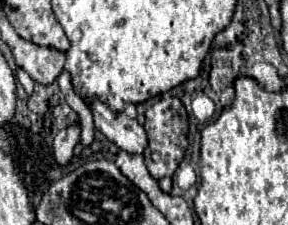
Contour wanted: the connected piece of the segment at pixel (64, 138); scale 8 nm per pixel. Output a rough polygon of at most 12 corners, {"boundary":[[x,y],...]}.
{"boundary":[[81,127],[59,131],[53,139],[57,165],[71,161]]}

